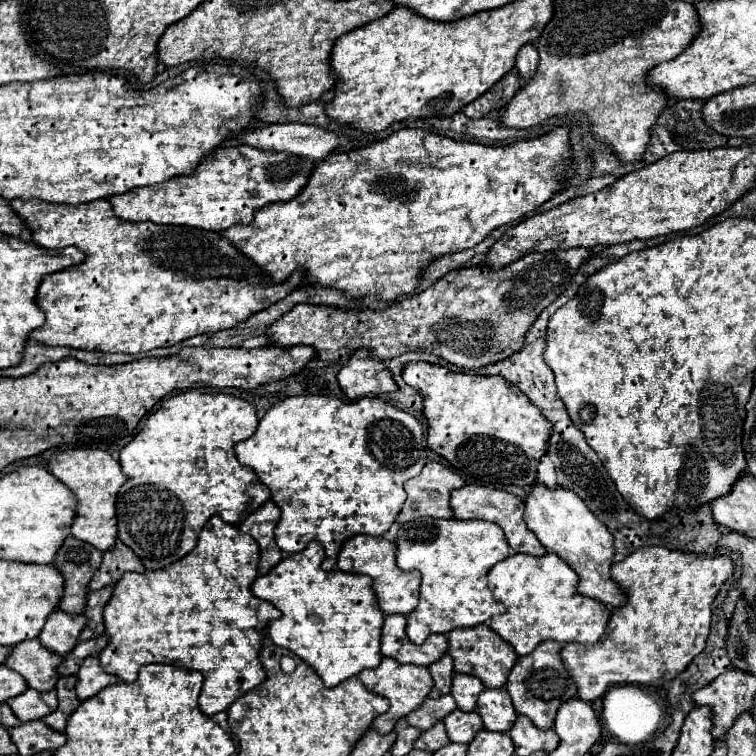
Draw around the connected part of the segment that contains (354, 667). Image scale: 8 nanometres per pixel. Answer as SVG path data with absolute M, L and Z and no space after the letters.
M313 541L301 553L281 559L267 575L259 575L251 591L281 611L279 619L269 621L267 637L309 663L327 687L335 687L359 675L359 671L379 665L383 613L377 607L369 577L339 569L323 571L323 559L325 551L321 543Z

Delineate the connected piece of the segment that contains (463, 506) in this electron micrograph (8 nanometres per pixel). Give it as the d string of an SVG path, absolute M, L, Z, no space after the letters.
M465 485L457 491L453 491L449 503L451 503L451 511L453 511L455 519L483 519L483 521L497 523L505 531L505 537L507 537L507 541L515 553L527 553L527 555L535 555L535 557L541 557L547 553L545 547L535 537L535 533L531 533L525 527L525 523L523 523L523 501L519 497L515 497L507 491L491 489L491 487L483 487L483 485Z

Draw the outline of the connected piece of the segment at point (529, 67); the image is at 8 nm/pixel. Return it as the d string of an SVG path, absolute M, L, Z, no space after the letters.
M523 45L523 49L517 53L517 63L515 67L519 69L521 77L527 81L533 77L535 69L537 69L537 63L539 63L539 55L537 55L537 49L535 45Z

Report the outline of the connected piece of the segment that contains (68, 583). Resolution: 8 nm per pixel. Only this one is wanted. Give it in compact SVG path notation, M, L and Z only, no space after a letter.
M67 537L55 555L55 569L61 571L65 579L63 597L59 609L65 613L83 613L87 583L101 565L103 553L89 543L75 537Z

